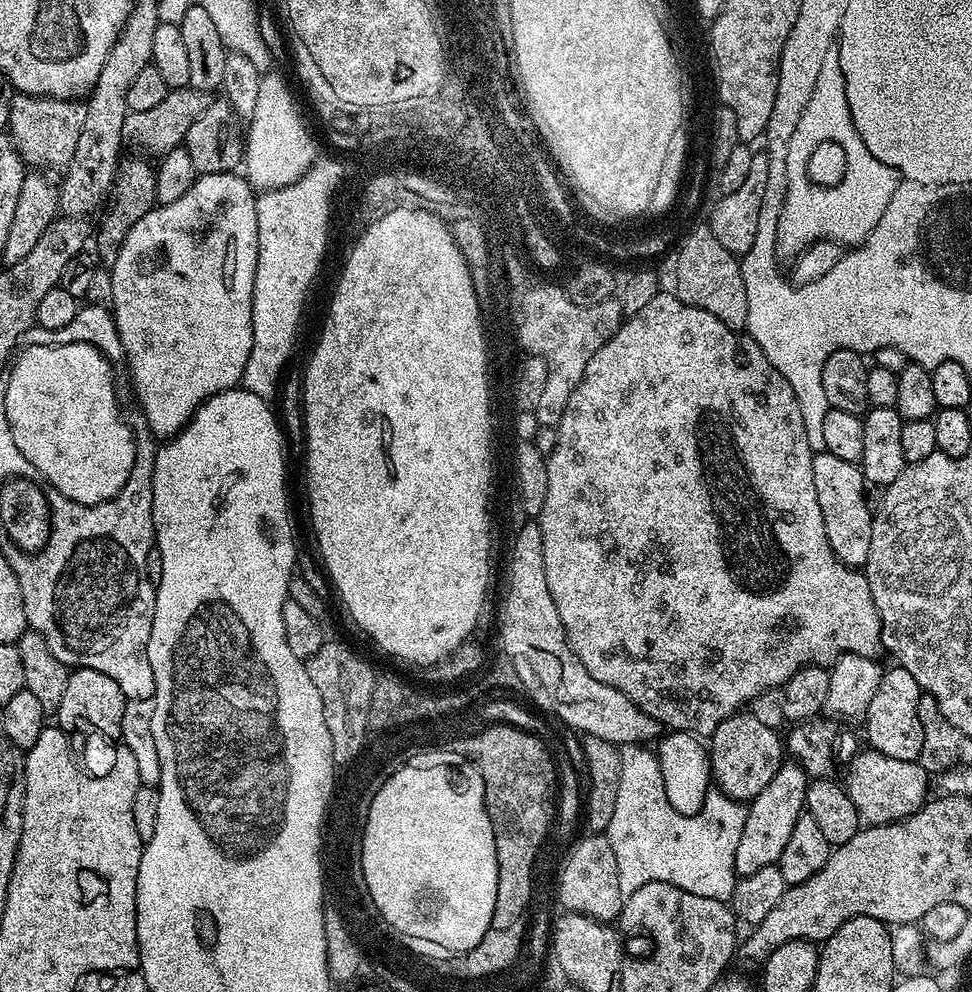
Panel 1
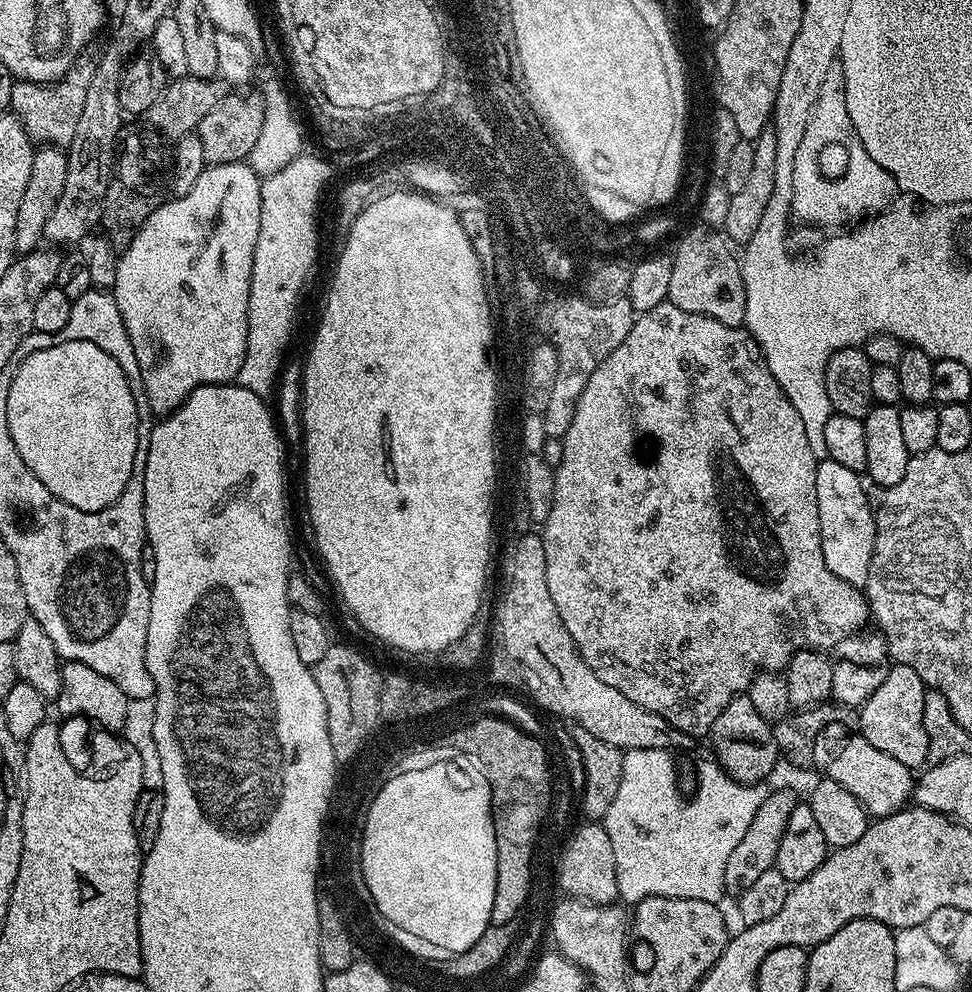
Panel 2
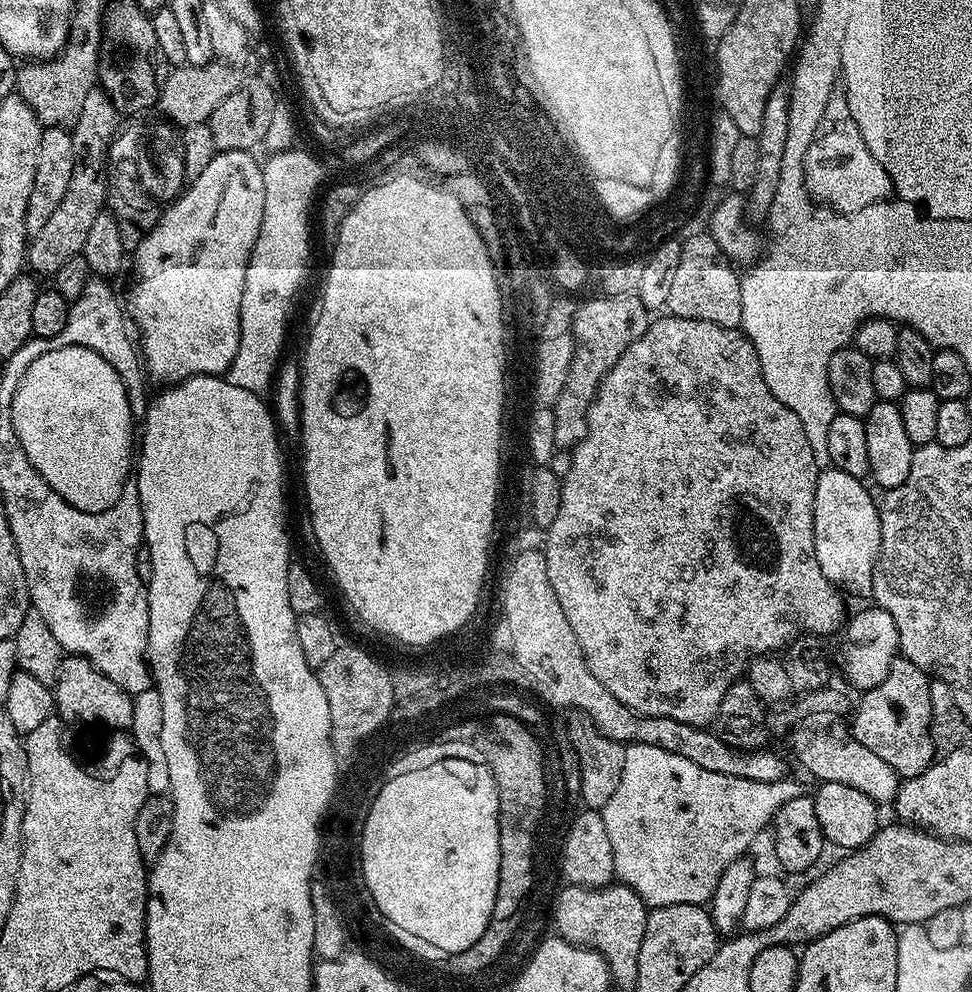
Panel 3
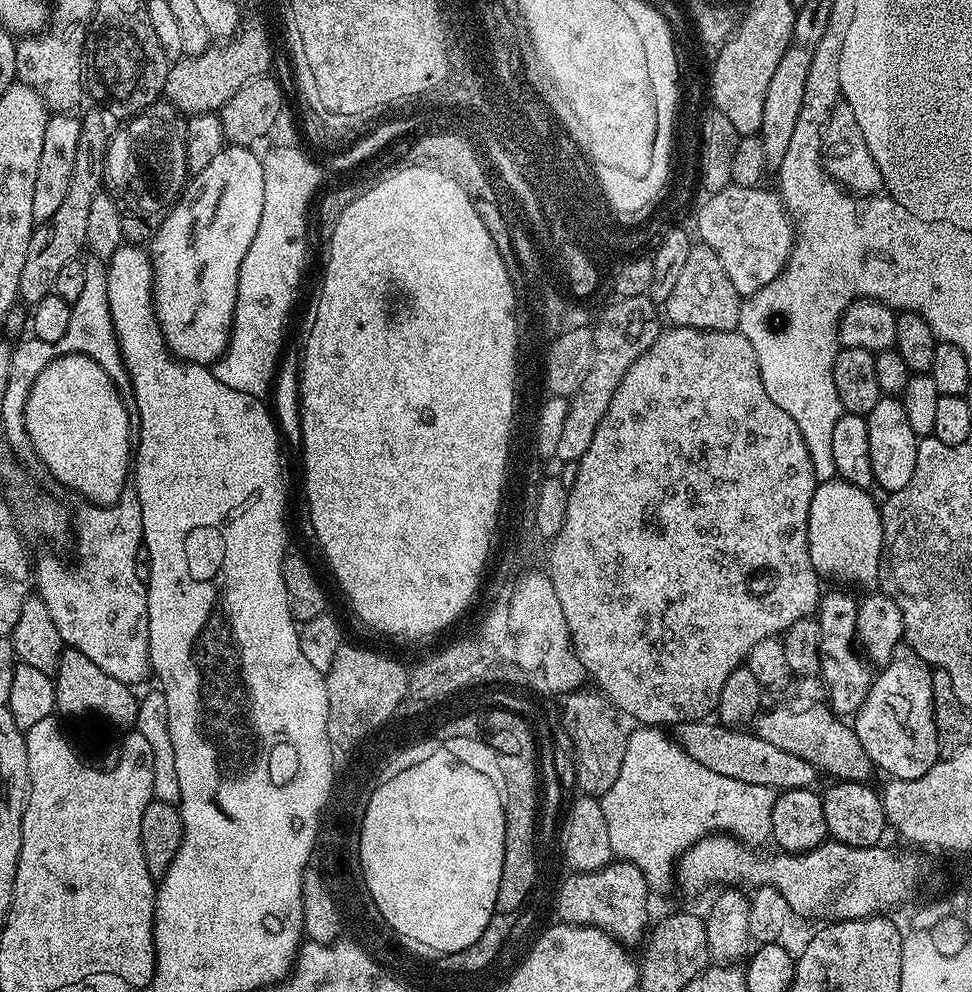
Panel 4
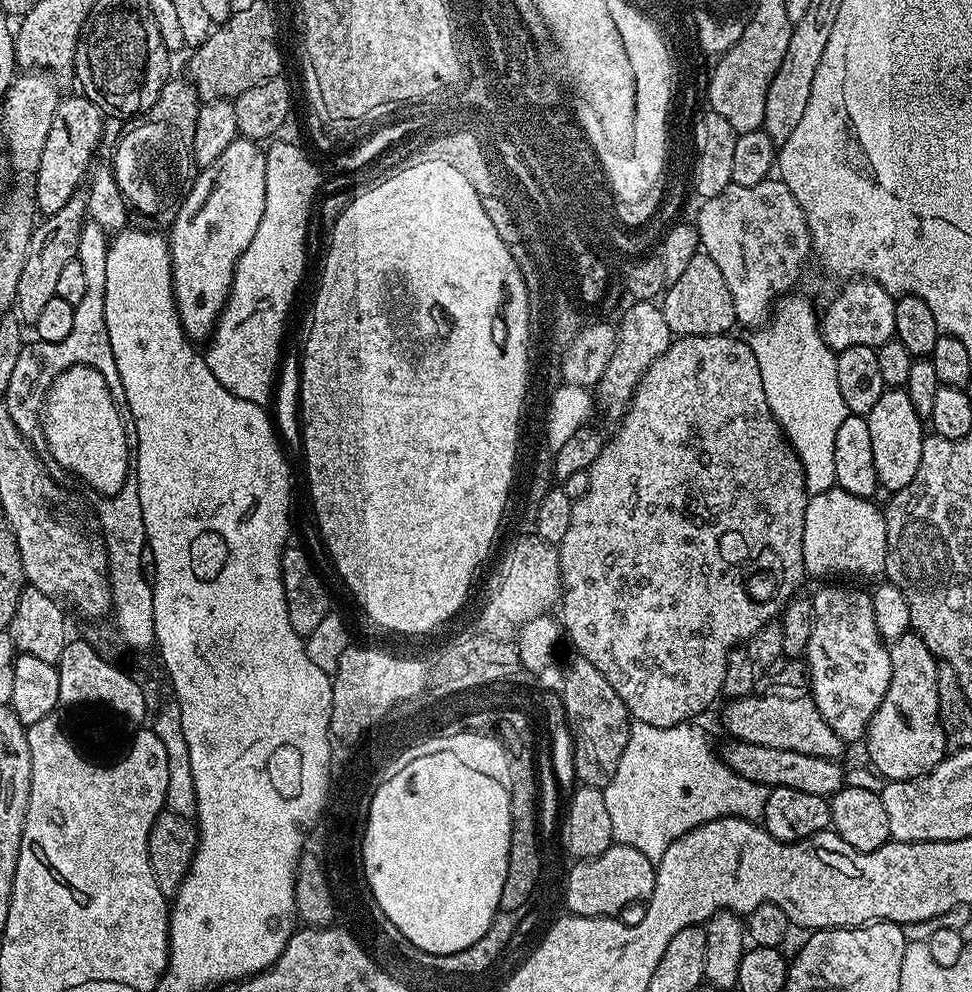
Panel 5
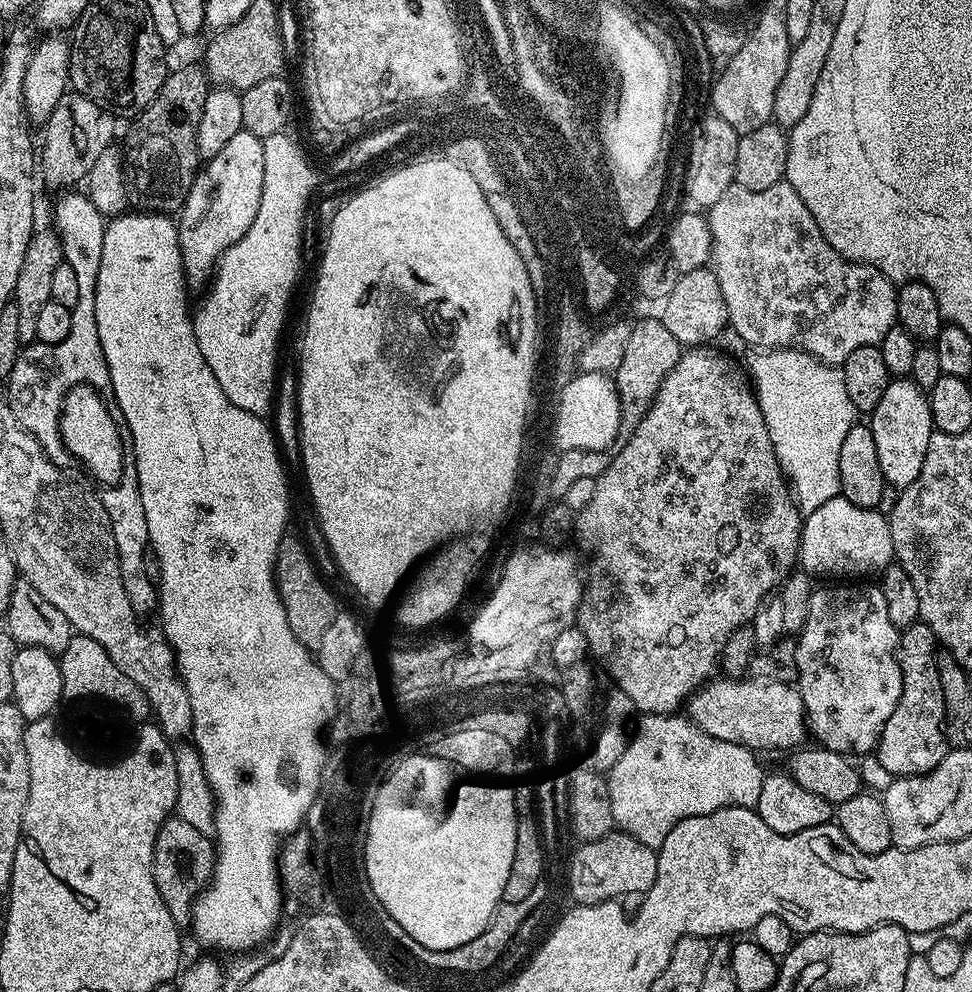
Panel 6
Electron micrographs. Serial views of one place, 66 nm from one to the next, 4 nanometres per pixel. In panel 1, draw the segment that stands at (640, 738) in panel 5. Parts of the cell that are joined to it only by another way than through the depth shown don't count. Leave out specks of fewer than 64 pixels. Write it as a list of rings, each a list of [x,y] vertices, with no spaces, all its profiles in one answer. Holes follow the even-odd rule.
[[[622,744],[619,749],[622,782],[618,782],[618,802],[614,805],[614,818],[610,818],[606,835],[618,862],[621,892],[633,892],[646,886],[646,882],[666,882],[690,894],[702,894],[702,898],[731,901],[738,879],[734,870],[734,850],[738,850],[738,838],[742,838],[747,807],[739,800],[731,800],[724,792],[712,790],[699,812],[692,816],[678,814],[666,798],[666,786],[662,782],[662,770],[655,751],[642,744]]]

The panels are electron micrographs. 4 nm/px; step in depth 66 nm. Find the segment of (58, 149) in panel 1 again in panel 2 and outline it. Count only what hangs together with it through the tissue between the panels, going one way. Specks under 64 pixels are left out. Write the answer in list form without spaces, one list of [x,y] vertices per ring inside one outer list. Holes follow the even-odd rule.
[[[84,63],[73,64],[65,76],[49,84],[35,84],[29,80],[16,80],[13,83],[11,111],[20,119],[28,136],[37,145],[67,149],[72,143],[82,118],[82,106],[86,106],[86,90],[94,71],[91,63]]]

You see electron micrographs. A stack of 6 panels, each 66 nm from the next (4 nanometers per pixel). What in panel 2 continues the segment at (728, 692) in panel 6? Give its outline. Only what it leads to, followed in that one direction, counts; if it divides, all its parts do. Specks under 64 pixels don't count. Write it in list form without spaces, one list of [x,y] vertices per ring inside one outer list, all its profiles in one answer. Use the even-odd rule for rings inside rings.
[[[853,734],[836,752],[836,757],[828,764],[827,779],[838,782],[867,810],[869,817],[879,818],[900,811],[913,799],[914,772],[913,769],[902,766],[898,758],[890,758],[890,754],[882,754],[875,746],[870,746],[866,738]]]

